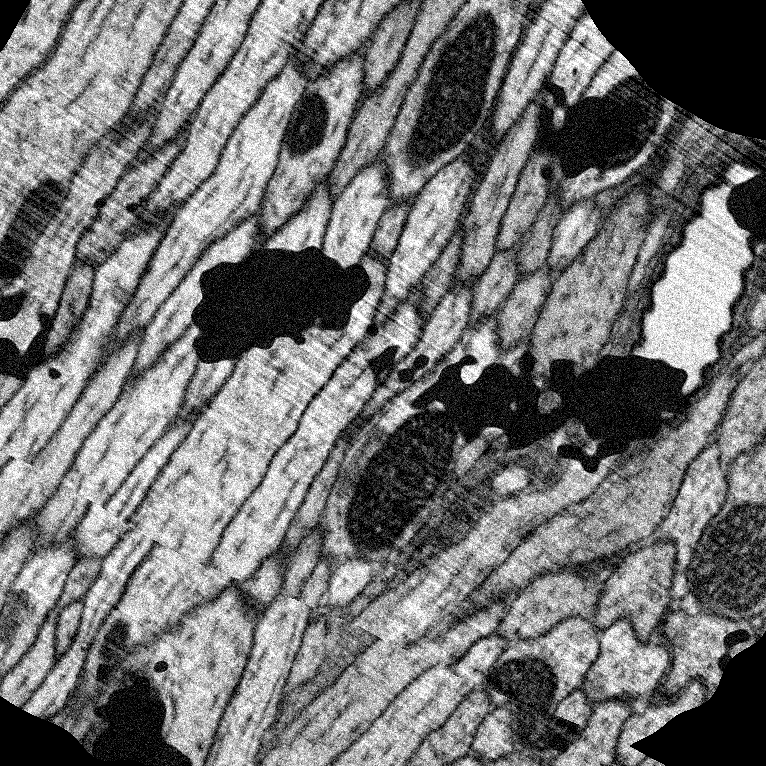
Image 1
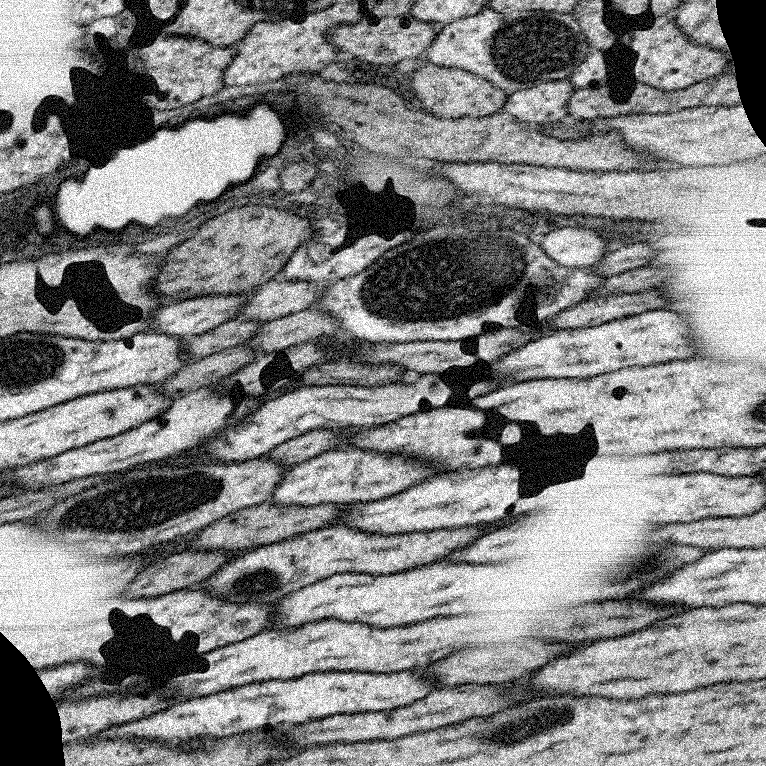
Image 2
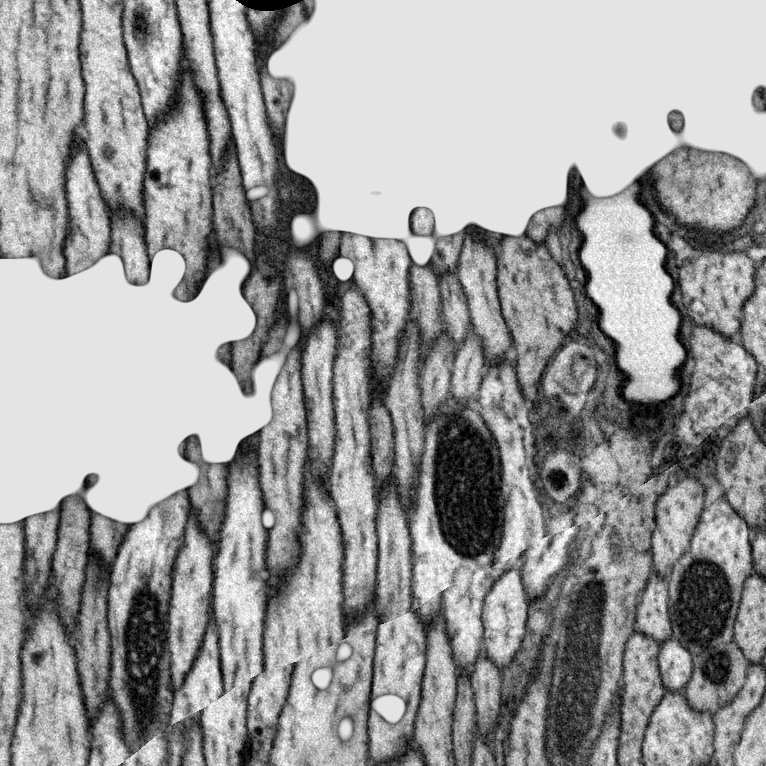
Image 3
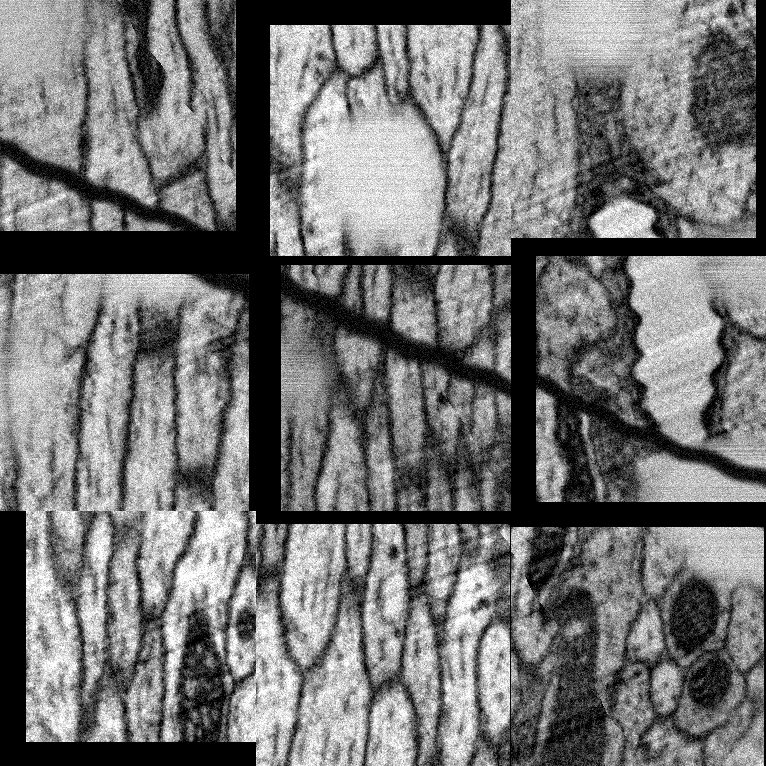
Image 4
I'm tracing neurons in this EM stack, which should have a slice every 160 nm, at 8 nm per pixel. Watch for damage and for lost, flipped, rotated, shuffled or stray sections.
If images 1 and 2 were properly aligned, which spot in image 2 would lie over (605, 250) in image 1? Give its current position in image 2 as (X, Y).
(130, 294)

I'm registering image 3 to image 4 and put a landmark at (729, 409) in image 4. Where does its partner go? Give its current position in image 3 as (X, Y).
(703, 425)

